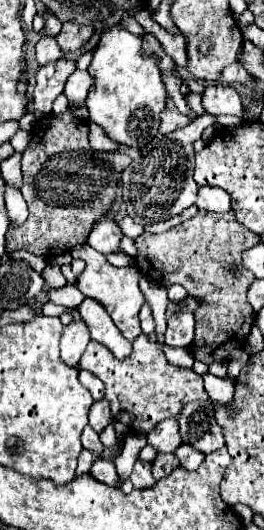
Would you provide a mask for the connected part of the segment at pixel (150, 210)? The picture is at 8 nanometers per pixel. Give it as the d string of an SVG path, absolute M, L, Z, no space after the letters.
M200 115L196 117L188 127L182 127L178 131L172 131L168 135L158 135L154 141L150 141L138 157L122 171L122 201L126 203L128 215L134 219L134 223L148 225L166 221L190 205L196 203L198 185L192 179L194 171L194 147L192 143L200 139L203 131L209 127L221 124L222 127L238 127L244 120L235 115Z

